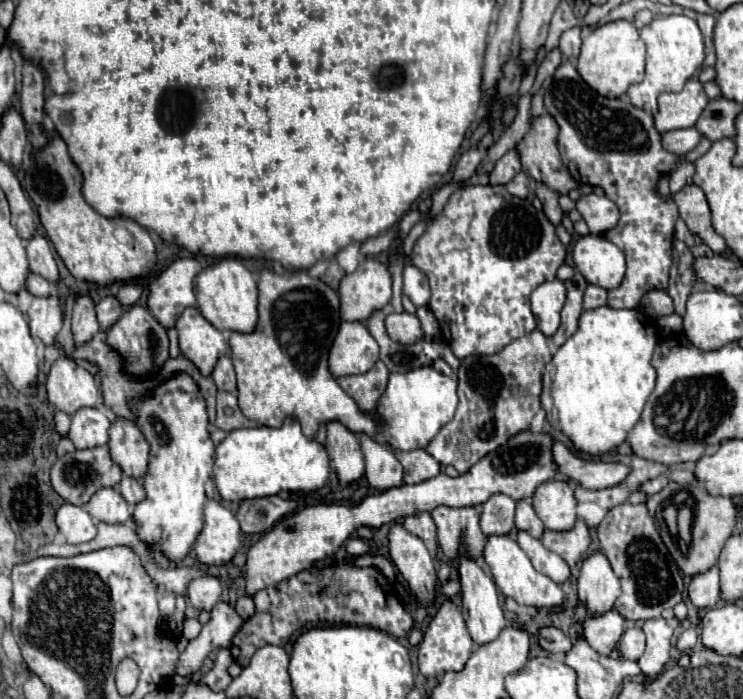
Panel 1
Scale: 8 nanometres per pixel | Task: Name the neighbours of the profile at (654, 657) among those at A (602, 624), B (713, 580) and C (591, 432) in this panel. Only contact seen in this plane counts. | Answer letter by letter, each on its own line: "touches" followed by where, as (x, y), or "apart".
A: apart
B: apart
C: apart

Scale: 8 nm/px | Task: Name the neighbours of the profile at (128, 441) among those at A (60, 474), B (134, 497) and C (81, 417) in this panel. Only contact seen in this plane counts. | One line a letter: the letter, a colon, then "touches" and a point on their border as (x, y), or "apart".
A: touches (113, 460)
B: touches (132, 477)
C: touches (110, 431)

